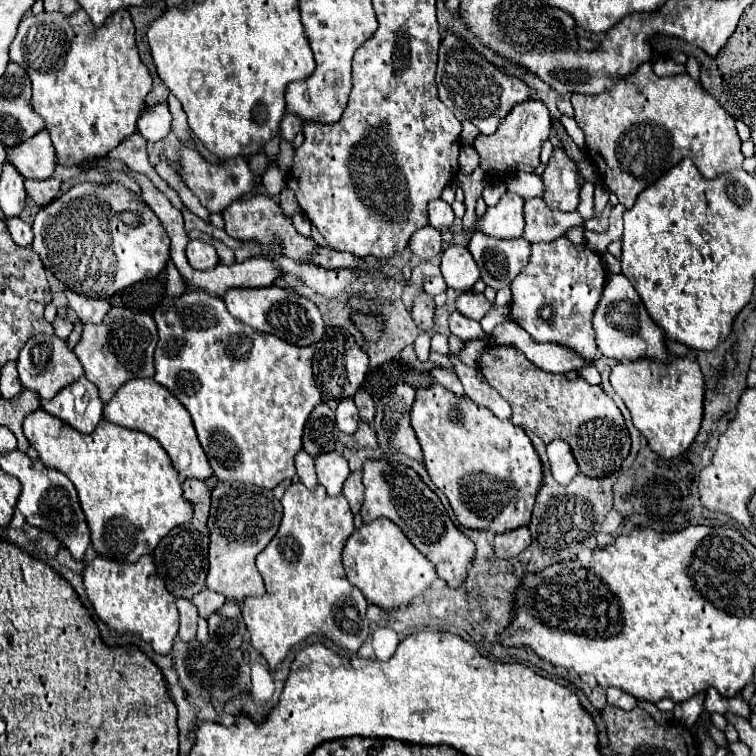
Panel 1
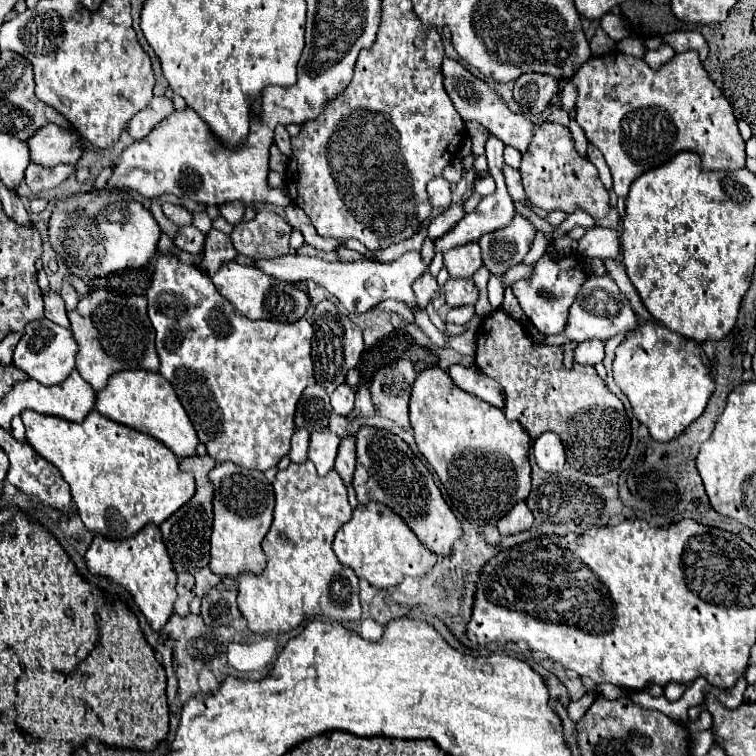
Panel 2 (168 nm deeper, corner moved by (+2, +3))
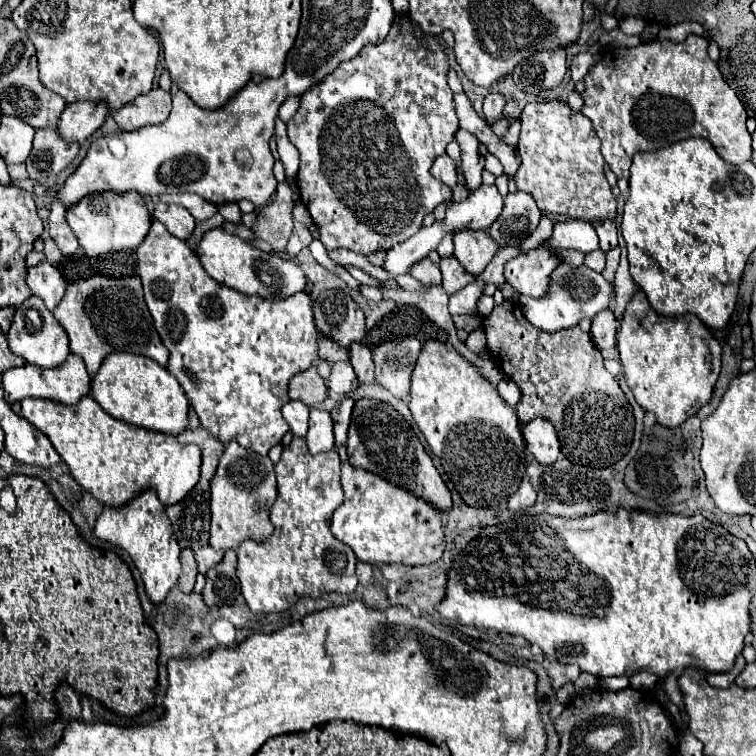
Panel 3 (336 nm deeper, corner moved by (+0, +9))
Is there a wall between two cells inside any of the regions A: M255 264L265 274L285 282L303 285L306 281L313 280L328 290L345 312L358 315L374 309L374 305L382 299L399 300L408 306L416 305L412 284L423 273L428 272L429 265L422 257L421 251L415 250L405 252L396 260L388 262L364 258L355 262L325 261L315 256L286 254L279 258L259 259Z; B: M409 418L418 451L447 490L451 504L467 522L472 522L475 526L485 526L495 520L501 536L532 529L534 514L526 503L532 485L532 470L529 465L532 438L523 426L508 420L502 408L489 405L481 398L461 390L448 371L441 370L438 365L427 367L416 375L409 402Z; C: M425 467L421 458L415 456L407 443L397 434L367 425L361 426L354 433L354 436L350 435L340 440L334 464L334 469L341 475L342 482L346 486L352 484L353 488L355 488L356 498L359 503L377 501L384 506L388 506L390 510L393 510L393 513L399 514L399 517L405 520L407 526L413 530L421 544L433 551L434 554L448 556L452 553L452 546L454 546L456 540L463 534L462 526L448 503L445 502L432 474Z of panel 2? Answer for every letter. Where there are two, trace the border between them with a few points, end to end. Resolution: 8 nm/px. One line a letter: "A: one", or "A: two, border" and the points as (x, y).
A: one
B: two, border (525, 501), (520, 500), (496, 521)
C: two, border (354, 435), (355, 464), (352, 483)

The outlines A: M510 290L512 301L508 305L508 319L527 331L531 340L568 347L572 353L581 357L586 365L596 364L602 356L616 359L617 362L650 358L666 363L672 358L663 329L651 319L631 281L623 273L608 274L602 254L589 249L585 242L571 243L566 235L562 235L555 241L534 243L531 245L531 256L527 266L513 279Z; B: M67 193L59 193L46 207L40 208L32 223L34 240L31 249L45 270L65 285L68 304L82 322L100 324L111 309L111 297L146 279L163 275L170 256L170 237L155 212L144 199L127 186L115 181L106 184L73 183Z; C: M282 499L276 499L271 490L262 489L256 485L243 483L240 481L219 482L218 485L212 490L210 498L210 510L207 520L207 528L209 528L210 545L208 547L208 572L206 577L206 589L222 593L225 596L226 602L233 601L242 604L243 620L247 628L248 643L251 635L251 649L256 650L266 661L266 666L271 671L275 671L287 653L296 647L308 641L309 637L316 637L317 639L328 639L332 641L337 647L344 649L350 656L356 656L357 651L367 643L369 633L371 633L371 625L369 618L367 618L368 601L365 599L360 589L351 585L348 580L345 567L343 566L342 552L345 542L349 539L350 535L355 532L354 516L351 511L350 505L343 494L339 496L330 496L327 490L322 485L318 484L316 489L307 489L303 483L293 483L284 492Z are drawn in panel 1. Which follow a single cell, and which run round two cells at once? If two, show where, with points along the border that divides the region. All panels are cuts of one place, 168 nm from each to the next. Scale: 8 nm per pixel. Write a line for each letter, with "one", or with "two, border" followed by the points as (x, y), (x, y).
A: two, border (608, 274), (598, 304), (591, 315), (595, 343), (602, 355)
B: two, border (66, 288), (79, 294), (92, 298), (101, 298), (108, 302)
C: two, border (280, 500), (280, 524), (254, 561), (265, 592), (260, 597), (248, 597), (242, 604)

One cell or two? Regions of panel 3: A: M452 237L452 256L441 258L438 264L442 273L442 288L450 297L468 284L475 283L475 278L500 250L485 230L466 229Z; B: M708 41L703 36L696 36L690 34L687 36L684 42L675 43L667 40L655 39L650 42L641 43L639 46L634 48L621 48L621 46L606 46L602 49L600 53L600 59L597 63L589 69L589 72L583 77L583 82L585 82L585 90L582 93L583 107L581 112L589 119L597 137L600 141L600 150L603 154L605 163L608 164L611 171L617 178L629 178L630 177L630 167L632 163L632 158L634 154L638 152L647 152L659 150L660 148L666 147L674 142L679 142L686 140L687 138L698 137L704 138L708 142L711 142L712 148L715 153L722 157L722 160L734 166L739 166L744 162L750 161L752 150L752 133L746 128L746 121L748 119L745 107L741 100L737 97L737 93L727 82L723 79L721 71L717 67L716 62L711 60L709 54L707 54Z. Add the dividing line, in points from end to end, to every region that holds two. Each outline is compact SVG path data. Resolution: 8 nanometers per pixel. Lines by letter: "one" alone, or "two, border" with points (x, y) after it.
A: two, border (452, 254), (470, 273), (476, 276)
B: one

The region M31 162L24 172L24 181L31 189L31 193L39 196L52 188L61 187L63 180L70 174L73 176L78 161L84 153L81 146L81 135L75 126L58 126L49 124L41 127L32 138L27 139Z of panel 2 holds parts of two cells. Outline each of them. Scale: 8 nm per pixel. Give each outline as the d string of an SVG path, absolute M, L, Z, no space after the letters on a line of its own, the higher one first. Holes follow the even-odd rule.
M49 124L27 139L31 162L43 166L78 165L84 153L81 135L75 126Z
M30 162L24 172L24 181L31 189L31 193L39 196L52 188L61 187L63 180L70 174L73 176L77 166L72 164L58 164L58 166L43 166Z

